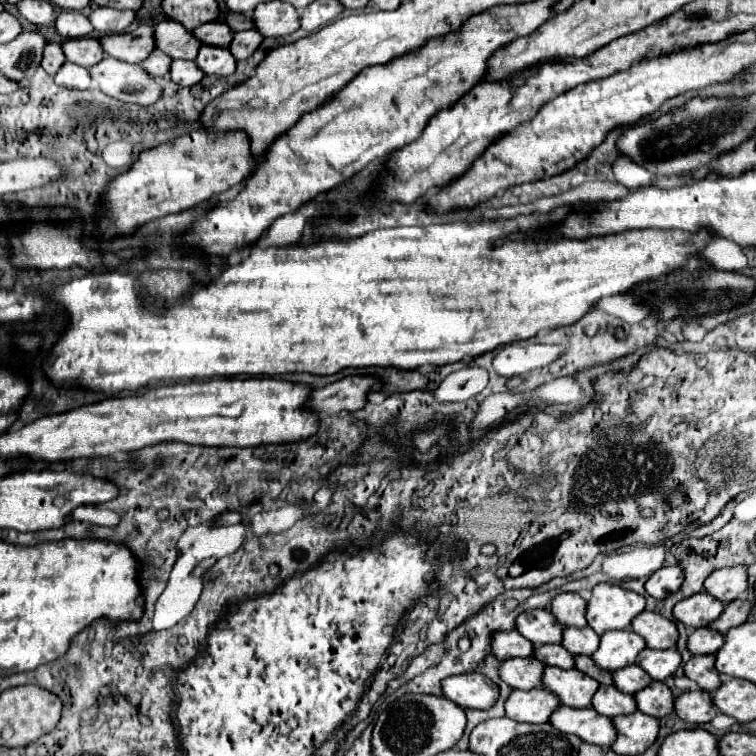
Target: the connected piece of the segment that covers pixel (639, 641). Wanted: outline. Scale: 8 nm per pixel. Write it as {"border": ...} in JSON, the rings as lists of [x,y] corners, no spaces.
{"border":[[[617,630],[601,636],[599,650],[591,656],[603,670],[615,672],[619,668],[635,664],[639,652],[645,648],[645,640],[633,630]]]}

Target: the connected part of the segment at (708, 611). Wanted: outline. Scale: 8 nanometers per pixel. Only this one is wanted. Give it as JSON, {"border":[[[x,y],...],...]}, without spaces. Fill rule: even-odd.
{"border":[[[699,592],[695,596],[689,596],[681,600],[673,608],[673,616],[681,620],[687,628],[701,628],[709,626],[713,620],[717,620],[725,610],[725,604],[715,600],[707,592]]]}

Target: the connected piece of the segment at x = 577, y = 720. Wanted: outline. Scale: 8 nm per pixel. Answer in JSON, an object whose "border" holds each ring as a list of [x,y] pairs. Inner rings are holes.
{"border":[[[561,706],[551,714],[549,722],[559,732],[575,734],[589,744],[609,748],[611,740],[615,740],[615,726],[611,724],[611,718],[599,716],[597,712],[593,712],[593,708]]]}

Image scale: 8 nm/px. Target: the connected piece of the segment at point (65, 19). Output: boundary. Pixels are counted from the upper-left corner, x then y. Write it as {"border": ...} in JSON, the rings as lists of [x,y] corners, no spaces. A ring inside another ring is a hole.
{"border":[[[73,10],[59,12],[59,16],[55,20],[55,30],[63,38],[77,38],[77,36],[87,36],[93,32],[91,20],[87,16],[83,16],[81,12],[73,12]]]}

